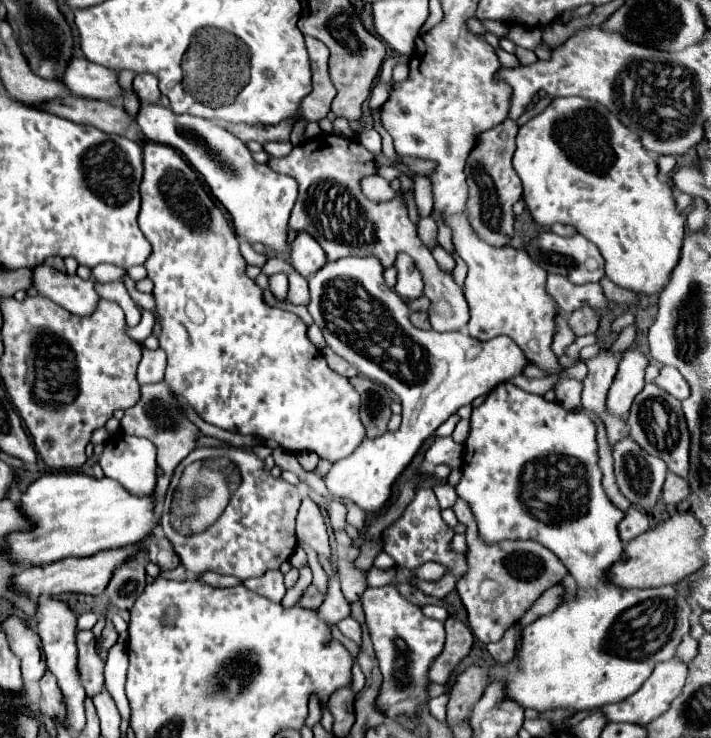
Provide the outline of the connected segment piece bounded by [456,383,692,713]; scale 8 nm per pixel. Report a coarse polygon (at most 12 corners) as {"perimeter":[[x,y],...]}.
{"perimeter":[[510,383],[456,485],[484,543],[536,539],[576,593],[492,681],[524,709],[640,689],[690,631],[620,589],[596,425]]}

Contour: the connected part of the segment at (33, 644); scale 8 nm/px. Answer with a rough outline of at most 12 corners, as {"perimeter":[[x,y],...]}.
{"perimeter":[[24,619],[2,621],[12,653],[22,661],[24,681],[46,673],[40,637]]}

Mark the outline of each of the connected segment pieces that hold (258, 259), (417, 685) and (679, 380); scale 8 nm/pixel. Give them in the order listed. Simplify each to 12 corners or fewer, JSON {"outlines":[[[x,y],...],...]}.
{"outlines":[[[242,243],[240,251],[248,265],[262,265],[266,255],[256,253],[250,243]],[[394,585],[362,605],[382,671],[376,709],[392,721],[430,701],[444,623]],[[662,367],[654,381],[676,399],[686,399],[690,387],[676,367]]]}

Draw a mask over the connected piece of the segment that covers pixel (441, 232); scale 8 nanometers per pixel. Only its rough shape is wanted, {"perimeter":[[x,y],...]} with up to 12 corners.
{"perimeter":[[434,210],[431,216],[438,226],[437,240],[452,255],[451,229]]}

